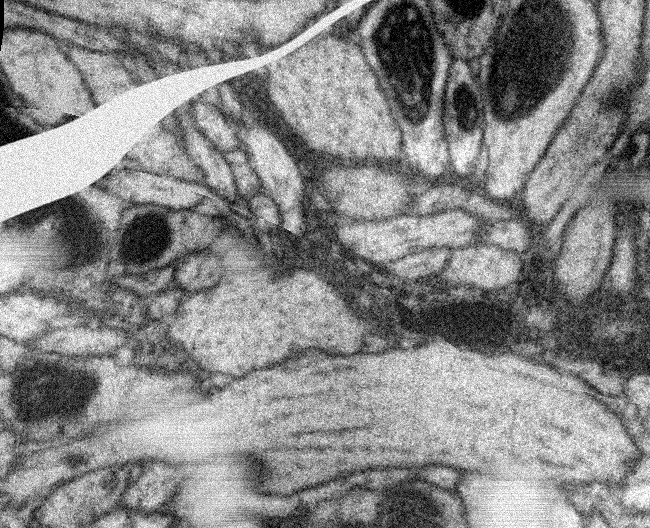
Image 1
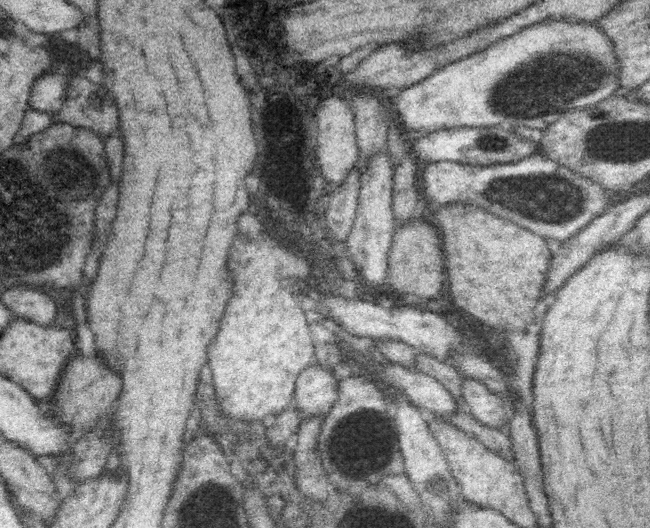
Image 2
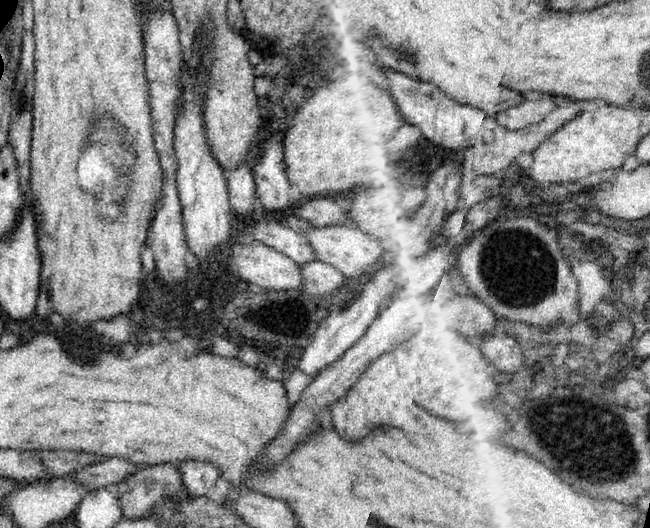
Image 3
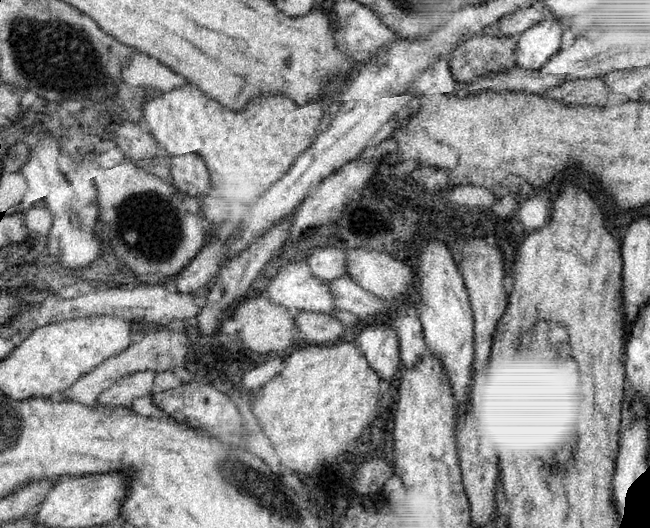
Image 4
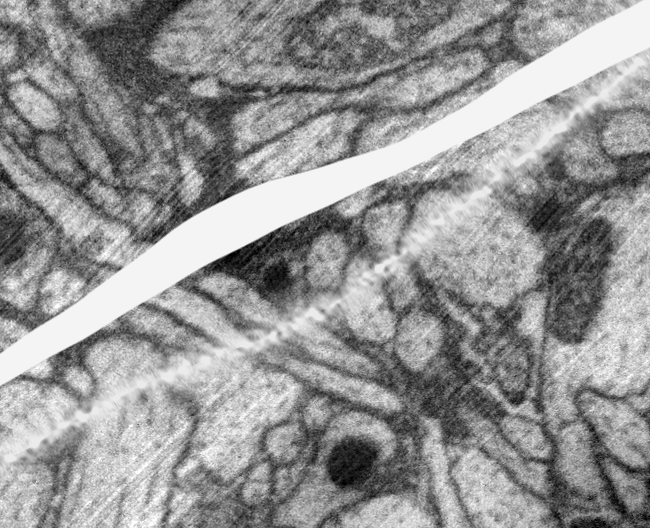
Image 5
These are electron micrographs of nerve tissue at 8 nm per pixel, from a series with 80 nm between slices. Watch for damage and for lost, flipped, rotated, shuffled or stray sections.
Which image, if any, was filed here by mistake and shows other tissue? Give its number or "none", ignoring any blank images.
none

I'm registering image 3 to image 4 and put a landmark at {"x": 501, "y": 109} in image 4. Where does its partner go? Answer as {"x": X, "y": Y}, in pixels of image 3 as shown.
{"x": 162, "y": 443}

